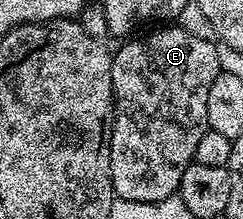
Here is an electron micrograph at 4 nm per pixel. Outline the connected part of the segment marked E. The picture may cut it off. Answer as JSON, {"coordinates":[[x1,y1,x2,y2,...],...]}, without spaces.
{"coordinates":[[159,27,156,33,127,39,111,58,115,121,111,125,111,174,115,196,133,203,158,203,179,192,181,175,192,165,197,142,207,132,209,87,221,72,214,40,198,37,180,27]]}

